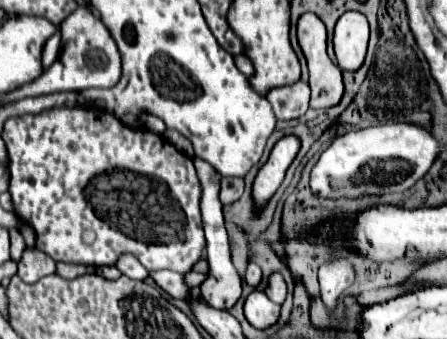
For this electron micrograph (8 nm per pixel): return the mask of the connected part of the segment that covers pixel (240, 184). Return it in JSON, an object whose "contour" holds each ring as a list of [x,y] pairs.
{"contour":[[[224,176],[220,184],[220,200],[222,204],[236,202],[244,192],[244,178],[238,176]]]}

